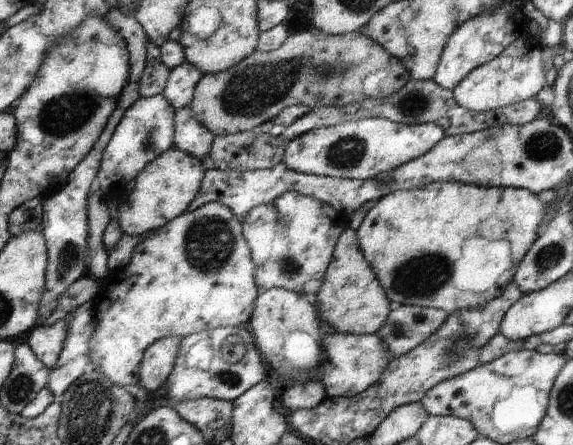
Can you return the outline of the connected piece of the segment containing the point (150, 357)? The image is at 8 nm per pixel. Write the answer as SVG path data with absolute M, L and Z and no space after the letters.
M164 336L148 346L142 355L140 385L146 390L158 390L168 378L180 350L180 336Z

